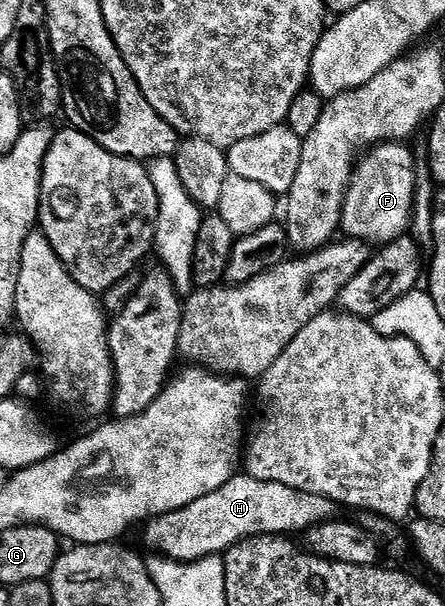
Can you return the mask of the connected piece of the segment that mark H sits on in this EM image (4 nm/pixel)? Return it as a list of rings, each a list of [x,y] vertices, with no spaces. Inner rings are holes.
[[[236,473],[233,478],[229,481],[225,481],[225,485],[221,485],[221,489],[213,489],[213,493],[205,493],[205,497],[197,497],[197,501],[193,501],[189,505],[185,505],[181,509],[176,511],[170,511],[164,515],[157,515],[148,520],[146,520],[145,528],[147,527],[147,532],[144,533],[143,539],[152,547],[152,552],[158,553],[160,556],[166,557],[168,559],[176,559],[179,563],[192,563],[198,559],[204,559],[210,555],[222,556],[231,547],[237,546],[239,543],[243,542],[244,539],[251,539],[257,535],[295,535],[297,531],[300,533],[306,532],[308,528],[314,527],[327,520],[332,520],[335,516],[335,510],[337,510],[337,504],[335,501],[331,500],[325,495],[313,493],[313,492],[303,492],[302,490],[293,489],[289,485],[281,485],[280,483],[274,483],[273,481],[261,481],[257,477],[246,473]]]

